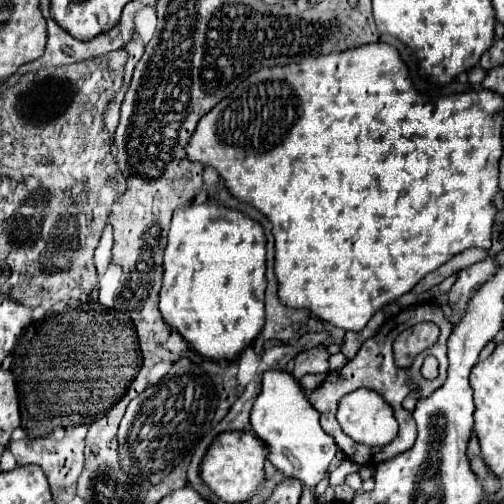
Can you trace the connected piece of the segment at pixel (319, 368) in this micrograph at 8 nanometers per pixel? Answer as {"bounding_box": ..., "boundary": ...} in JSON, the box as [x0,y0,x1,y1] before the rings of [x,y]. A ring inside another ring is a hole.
{"bounding_box":[291,347,329,381],"boundary":[[[315,347],[309,353],[301,351],[295,361],[293,361],[293,369],[291,375],[299,381],[303,375],[307,373],[327,373],[329,371],[329,353],[323,347]]]}

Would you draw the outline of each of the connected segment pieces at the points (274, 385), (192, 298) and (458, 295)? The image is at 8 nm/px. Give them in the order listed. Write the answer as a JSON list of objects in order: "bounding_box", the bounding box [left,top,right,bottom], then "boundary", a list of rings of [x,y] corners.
[{"bounding_box":[249,371,337,487],"boundary":[[[265,371],[261,393],[253,403],[249,423],[253,427],[253,435],[267,447],[267,461],[307,487],[315,487],[323,479],[337,453],[335,441],[319,425],[319,411],[311,407],[301,385],[285,371]]]},{"bounding_box":[159,201,267,361],"boundary":[[[205,201],[201,205],[189,203],[189,207],[179,207],[173,213],[173,221],[171,221],[171,229],[169,229],[169,243],[167,243],[165,257],[163,257],[163,285],[159,291],[159,311],[163,315],[163,321],[169,325],[169,329],[179,333],[195,353],[209,357],[213,361],[221,361],[221,359],[233,361],[237,355],[241,355],[259,337],[259,333],[265,327],[265,303],[263,303],[265,287],[267,287],[267,279],[265,279],[265,233],[257,221],[249,219],[247,215],[243,215],[239,211],[225,209],[215,201]]]},{"bounding_box":[449,255,499,327],"boundary":[[[493,255],[493,257],[485,257],[483,261],[473,263],[471,267],[457,273],[457,281],[449,289],[449,305],[453,309],[449,323],[453,327],[465,315],[469,299],[479,291],[481,285],[485,285],[497,273],[497,267],[499,267],[499,263],[495,261],[495,255]]]}]

